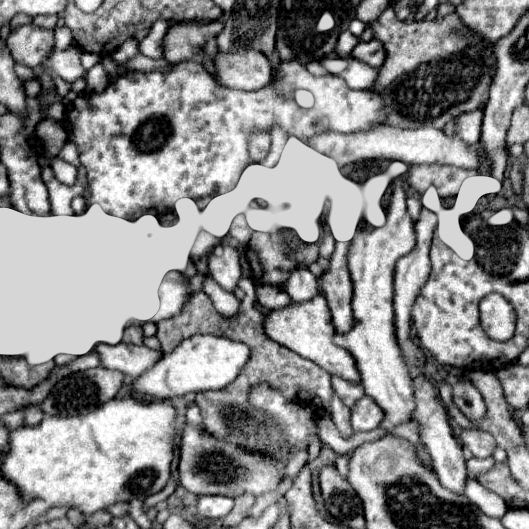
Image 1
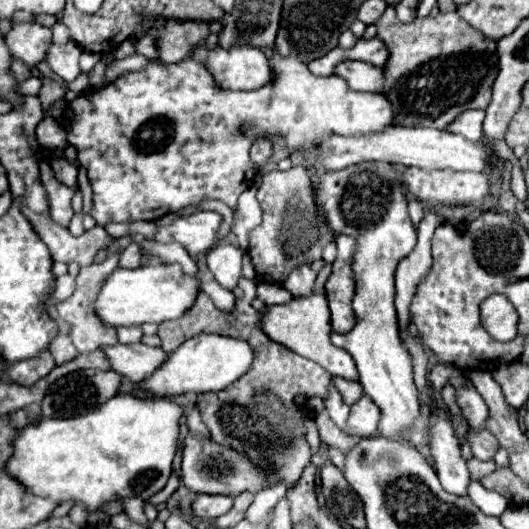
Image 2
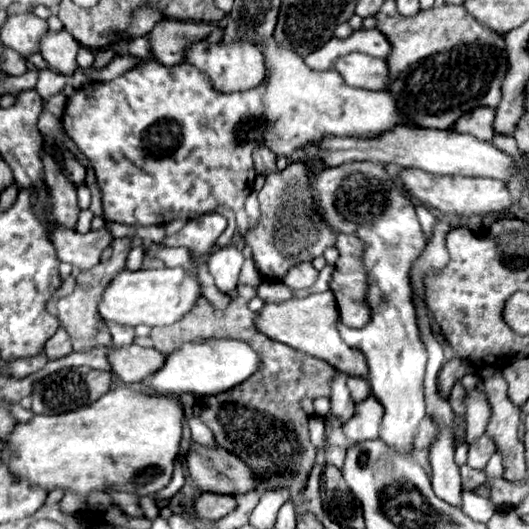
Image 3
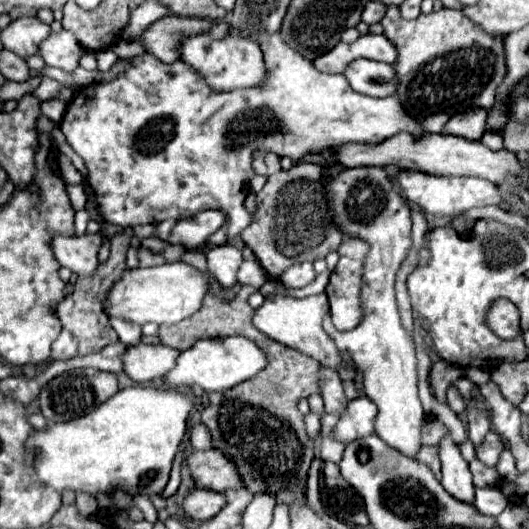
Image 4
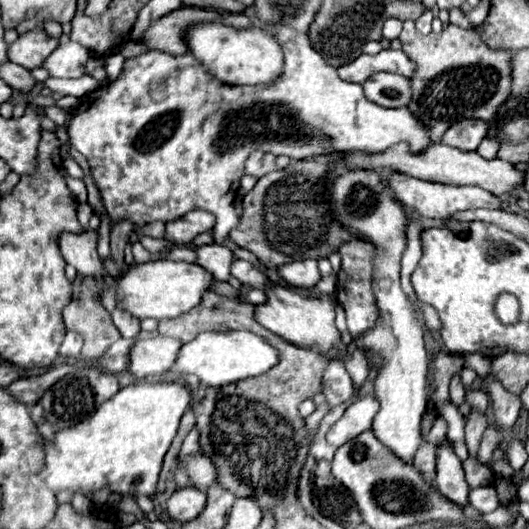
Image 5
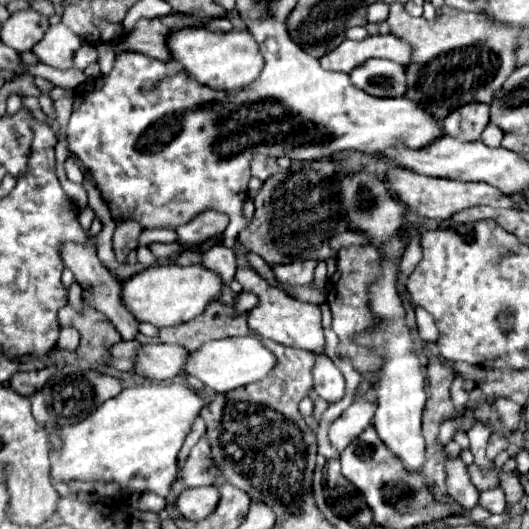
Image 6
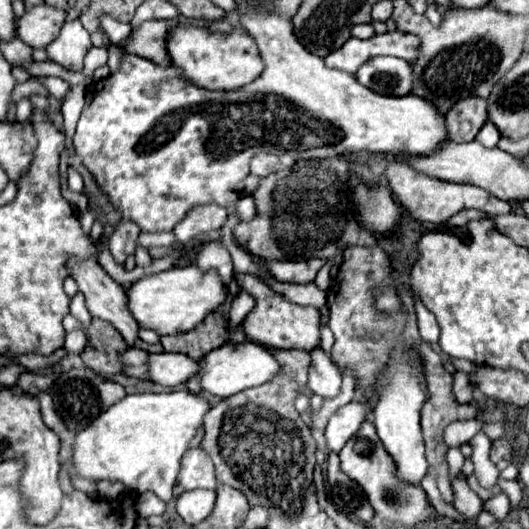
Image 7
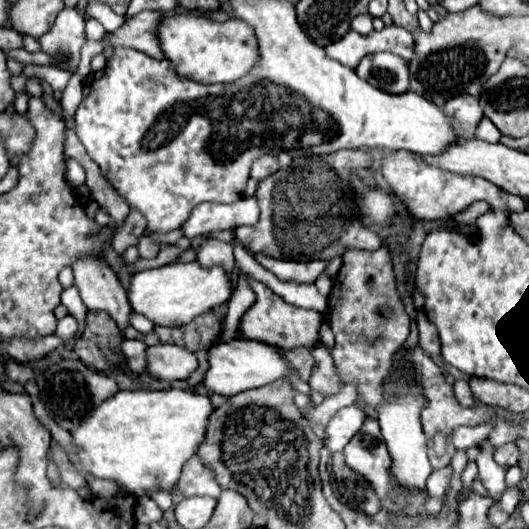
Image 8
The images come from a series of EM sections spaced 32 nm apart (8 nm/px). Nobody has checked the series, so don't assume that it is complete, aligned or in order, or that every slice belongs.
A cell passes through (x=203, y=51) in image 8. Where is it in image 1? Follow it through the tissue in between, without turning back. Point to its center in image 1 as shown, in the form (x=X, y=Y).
(x=250, y=70)

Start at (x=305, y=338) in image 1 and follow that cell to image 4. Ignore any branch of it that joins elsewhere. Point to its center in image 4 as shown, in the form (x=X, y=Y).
(x=297, y=323)

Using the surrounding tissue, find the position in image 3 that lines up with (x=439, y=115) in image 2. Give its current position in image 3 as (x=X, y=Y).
(x=445, y=113)

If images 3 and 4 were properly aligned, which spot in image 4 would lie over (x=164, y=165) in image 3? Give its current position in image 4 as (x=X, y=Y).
(x=153, y=162)

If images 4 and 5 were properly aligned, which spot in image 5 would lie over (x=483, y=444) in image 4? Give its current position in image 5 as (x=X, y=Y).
(x=478, y=440)

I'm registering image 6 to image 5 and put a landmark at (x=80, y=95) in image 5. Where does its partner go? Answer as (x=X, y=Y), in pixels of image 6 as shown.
(x=73, y=88)

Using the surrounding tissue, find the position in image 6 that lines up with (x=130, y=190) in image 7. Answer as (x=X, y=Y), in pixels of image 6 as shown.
(x=135, y=188)

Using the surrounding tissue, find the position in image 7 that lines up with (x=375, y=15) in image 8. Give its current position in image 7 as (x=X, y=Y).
(x=379, y=20)

